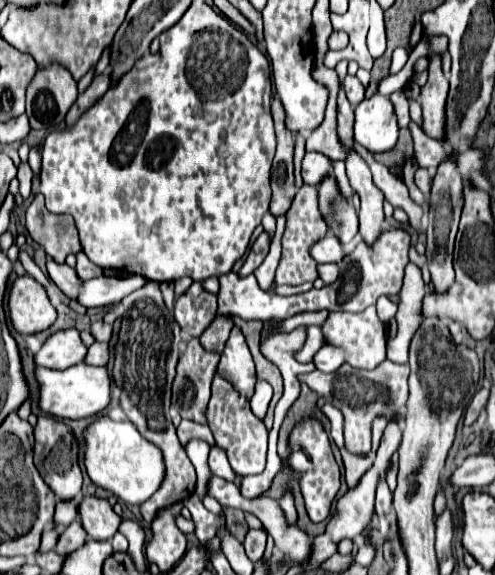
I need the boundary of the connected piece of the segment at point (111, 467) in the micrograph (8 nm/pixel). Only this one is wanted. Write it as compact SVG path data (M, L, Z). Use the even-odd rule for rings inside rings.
M97 416L93 424L83 430L85 458L83 464L91 482L103 490L113 492L127 504L143 504L149 500L163 480L161 450L145 440L129 420L115 422L107 416Z

